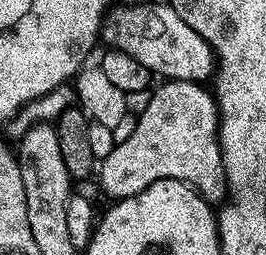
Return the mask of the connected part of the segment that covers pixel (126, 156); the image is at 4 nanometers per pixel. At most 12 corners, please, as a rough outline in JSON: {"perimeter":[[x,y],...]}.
{"perimeter":[[170,79],[99,160],[115,201],[154,181],[223,204],[215,94]]}

